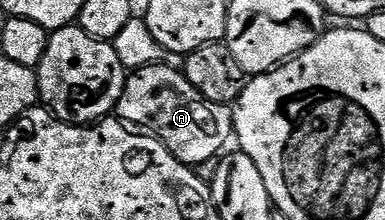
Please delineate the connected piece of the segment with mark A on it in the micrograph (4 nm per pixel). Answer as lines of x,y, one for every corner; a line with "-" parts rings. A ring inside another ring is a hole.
159,63
131,72
125,78
122,97
116,103
114,115
129,128
146,134
151,139
157,139
179,163
186,163
189,167
196,169
199,168
199,163
210,162
211,164
225,150
223,147
227,145
228,139
230,143
234,135
232,112
233,108
229,104
212,103
206,97
202,97
202,93
198,93
198,89
190,85
183,70
175,71

